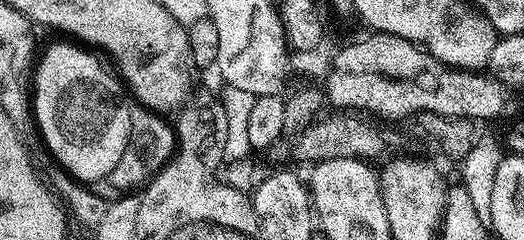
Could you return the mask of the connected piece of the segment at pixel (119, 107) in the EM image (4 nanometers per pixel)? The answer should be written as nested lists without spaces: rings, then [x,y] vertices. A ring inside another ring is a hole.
[[[62,39],[59,45],[50,45],[43,53],[41,50],[36,61],[36,68],[32,73],[33,120],[36,125],[38,121],[38,129],[42,132],[51,155],[58,160],[55,162],[70,176],[83,183],[105,182],[113,174],[120,155],[124,153],[128,144],[129,135],[131,102],[126,101],[127,94],[124,92],[123,82],[113,72],[110,74],[93,55],[95,56],[89,48]]]

